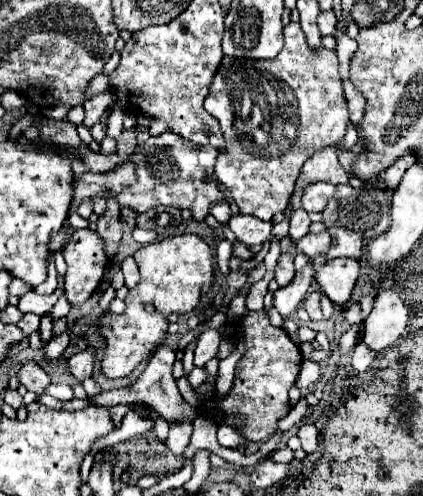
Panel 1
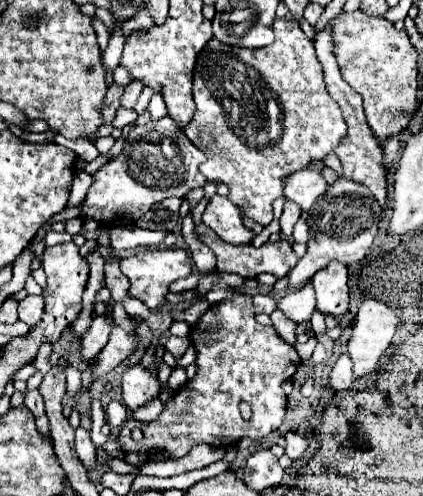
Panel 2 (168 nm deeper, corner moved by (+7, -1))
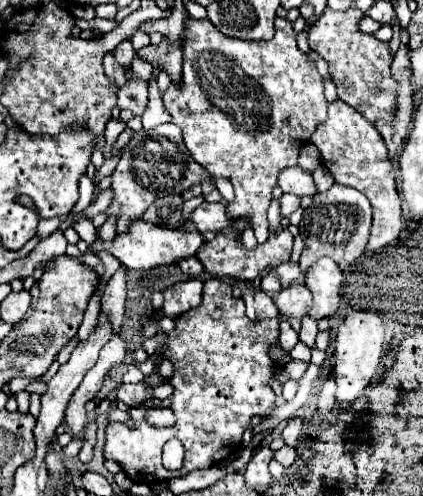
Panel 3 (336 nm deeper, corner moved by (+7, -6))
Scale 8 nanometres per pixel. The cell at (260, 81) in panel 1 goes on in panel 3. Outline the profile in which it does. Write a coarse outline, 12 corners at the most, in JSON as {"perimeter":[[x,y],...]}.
{"perimeter":[[286,18],[264,42],[188,20],[162,94],[190,156],[266,210],[326,118]]}

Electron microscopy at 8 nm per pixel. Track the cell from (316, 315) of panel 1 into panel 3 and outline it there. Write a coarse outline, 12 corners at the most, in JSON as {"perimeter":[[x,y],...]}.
{"perimeter":[[290,284],[272,300],[284,318],[302,320],[312,306],[304,284]]}

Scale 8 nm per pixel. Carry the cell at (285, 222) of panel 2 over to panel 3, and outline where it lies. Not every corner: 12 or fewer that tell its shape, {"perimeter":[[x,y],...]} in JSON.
{"perimeter":[[282,194],[280,212],[290,216],[300,206],[300,196]]}

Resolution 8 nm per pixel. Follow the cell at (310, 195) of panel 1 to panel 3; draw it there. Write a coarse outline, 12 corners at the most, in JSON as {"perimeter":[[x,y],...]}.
{"perimeter":[[300,166],[280,170],[278,186],[296,196],[316,194],[312,174]]}

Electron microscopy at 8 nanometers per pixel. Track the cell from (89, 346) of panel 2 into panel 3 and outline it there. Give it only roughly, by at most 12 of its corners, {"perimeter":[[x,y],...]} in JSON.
{"perimeter":[[126,268],[106,282],[100,304],[114,322],[114,334],[124,320]]}

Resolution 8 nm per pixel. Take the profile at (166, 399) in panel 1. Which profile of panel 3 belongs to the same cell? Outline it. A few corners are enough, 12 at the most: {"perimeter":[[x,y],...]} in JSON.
{"perimeter":[[202,280],[164,288],[164,314],[176,318],[200,306]]}

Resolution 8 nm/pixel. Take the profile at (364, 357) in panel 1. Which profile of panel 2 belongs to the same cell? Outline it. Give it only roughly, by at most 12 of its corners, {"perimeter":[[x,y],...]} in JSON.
{"perimeter":[[342,353],[330,373],[334,389],[348,389],[354,381],[352,359]]}

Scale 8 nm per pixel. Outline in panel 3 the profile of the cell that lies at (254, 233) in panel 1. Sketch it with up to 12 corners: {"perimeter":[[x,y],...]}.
{"perimeter":[[200,204],[188,222],[198,232],[232,230],[222,204]]}

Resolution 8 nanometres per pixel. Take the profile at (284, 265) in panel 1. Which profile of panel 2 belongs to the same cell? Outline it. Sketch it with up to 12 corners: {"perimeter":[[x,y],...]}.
{"perimeter":[[196,225],[214,251],[218,271],[255,278],[286,277],[298,263],[292,245],[228,245],[210,227]]}

